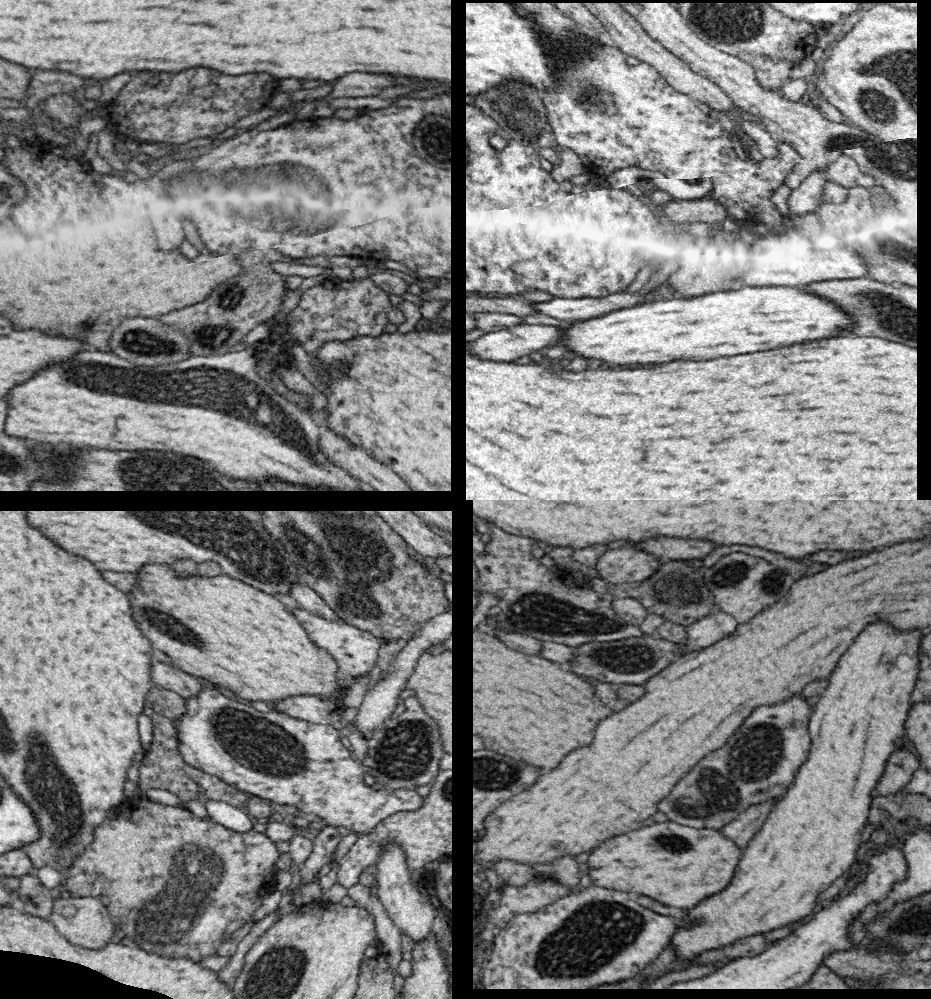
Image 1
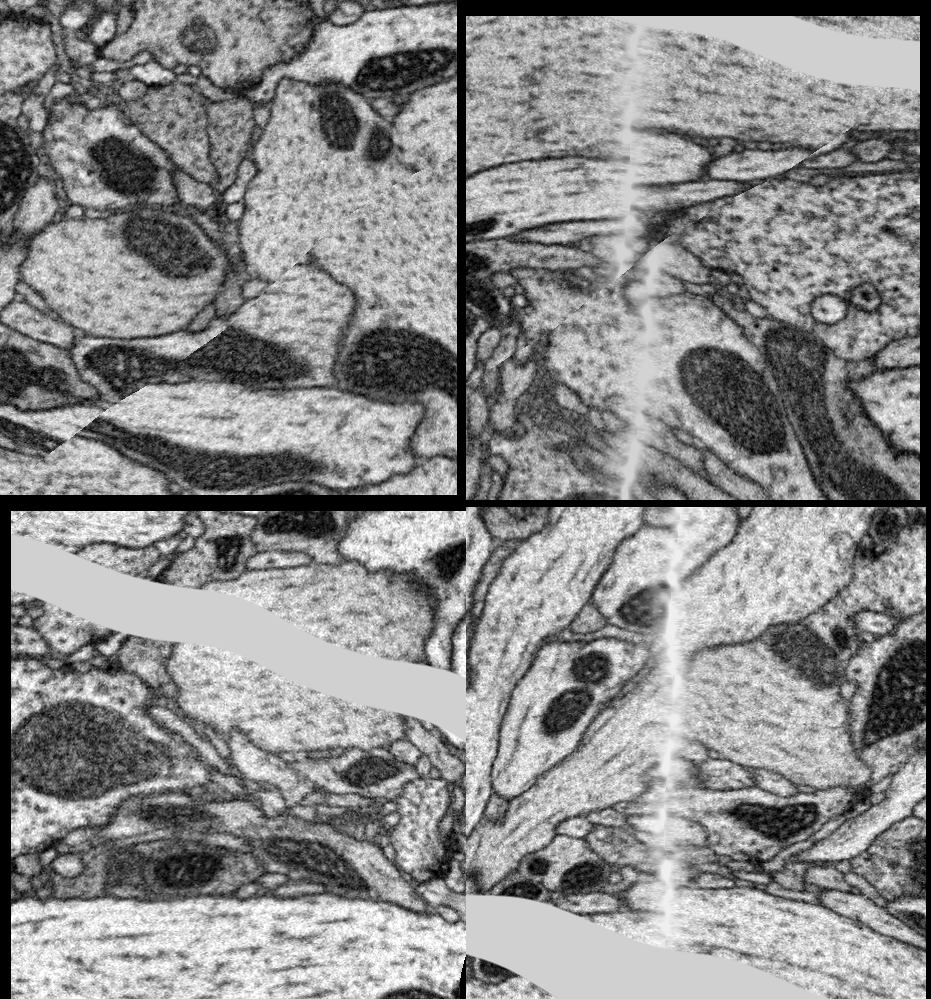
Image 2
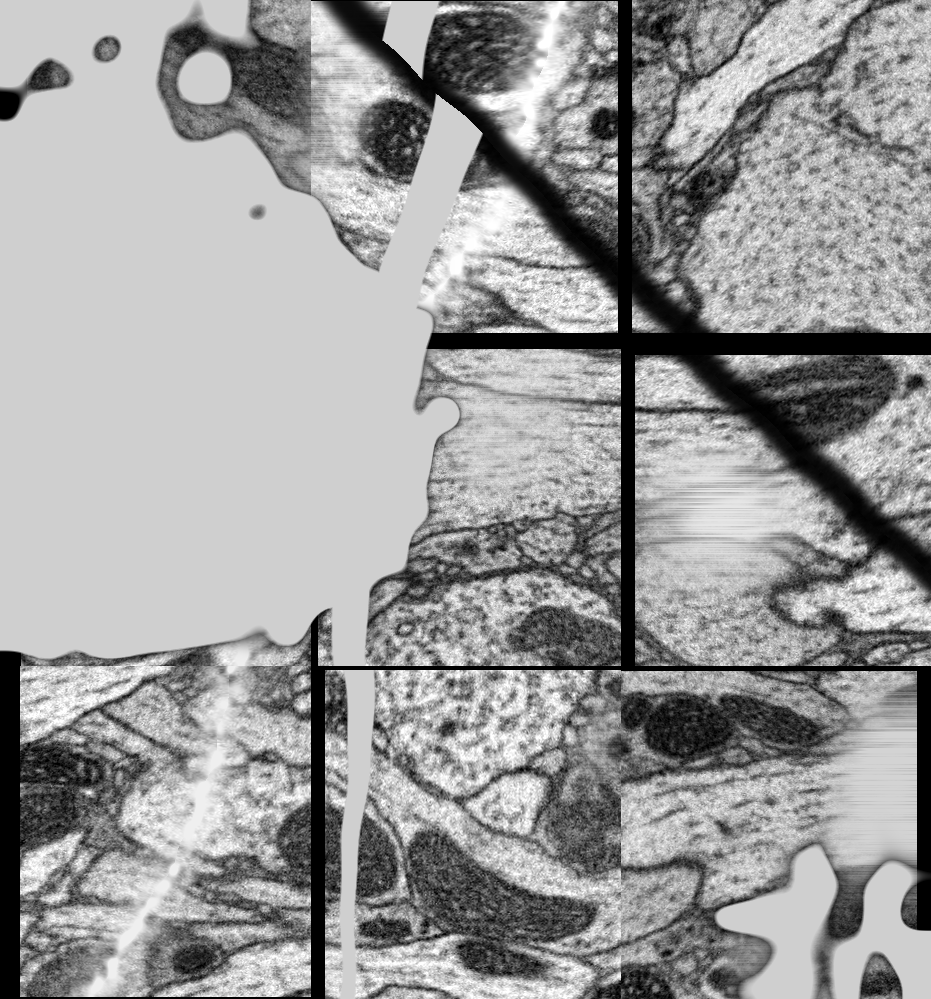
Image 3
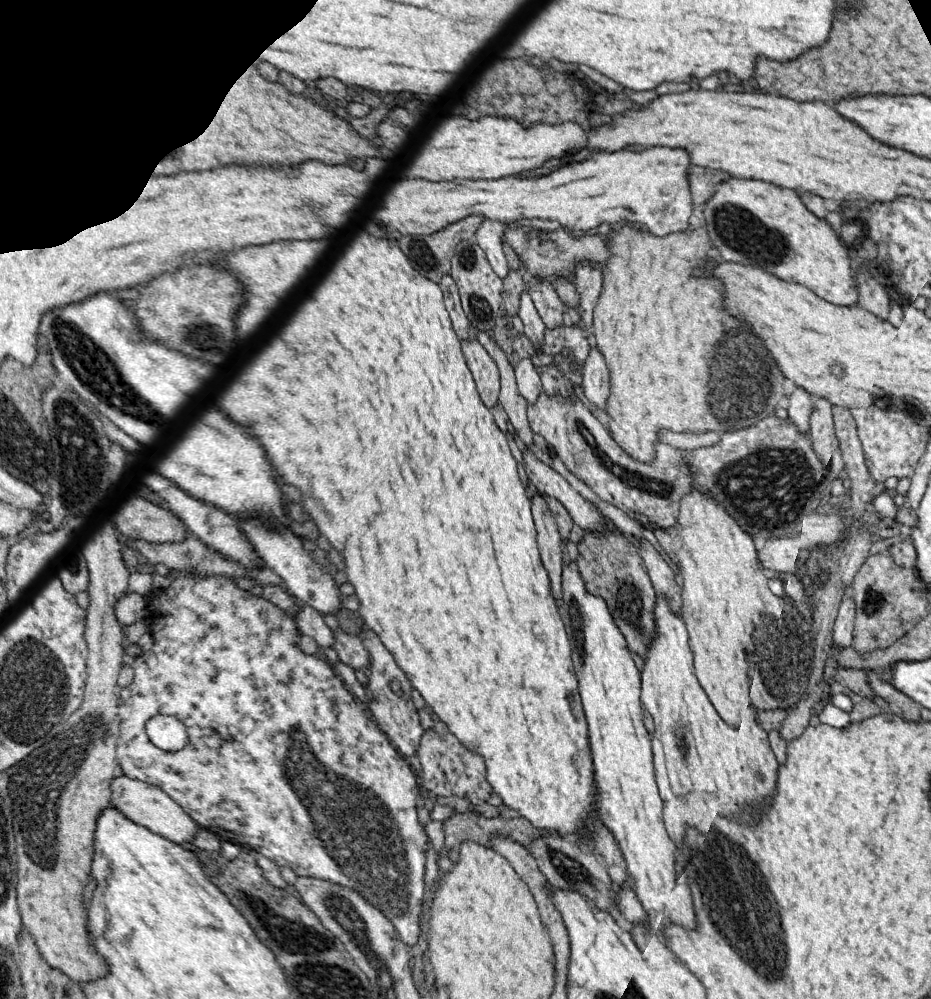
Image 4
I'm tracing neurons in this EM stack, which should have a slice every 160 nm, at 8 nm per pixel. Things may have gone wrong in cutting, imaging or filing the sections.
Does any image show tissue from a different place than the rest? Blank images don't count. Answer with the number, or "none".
none

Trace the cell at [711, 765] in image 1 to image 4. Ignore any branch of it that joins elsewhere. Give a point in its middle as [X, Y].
[650, 188]

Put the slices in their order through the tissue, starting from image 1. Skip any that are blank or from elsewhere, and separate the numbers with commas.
1, 2, 4, 3

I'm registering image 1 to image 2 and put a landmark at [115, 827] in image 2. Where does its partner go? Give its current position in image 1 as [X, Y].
[249, 139]

